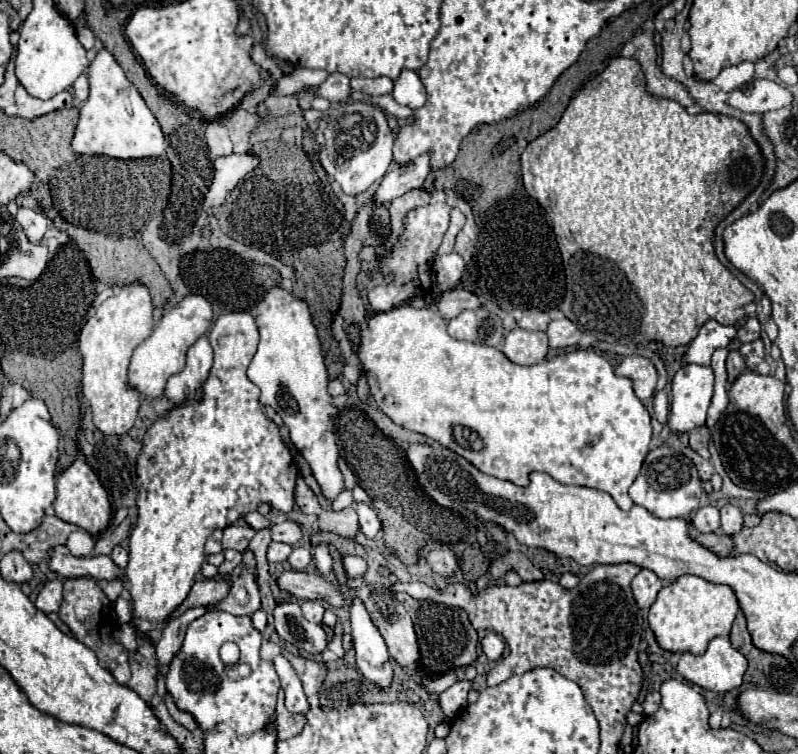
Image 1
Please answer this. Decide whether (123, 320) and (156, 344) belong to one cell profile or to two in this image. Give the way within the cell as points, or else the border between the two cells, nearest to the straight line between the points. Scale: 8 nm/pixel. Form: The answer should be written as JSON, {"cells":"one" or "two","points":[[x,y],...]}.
{"cells":"two","points":[[143,399],[140,396],[139,390],[136,387],[130,386],[128,370],[135,349],[151,336],[156,323]]}

